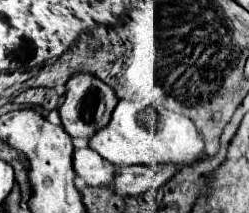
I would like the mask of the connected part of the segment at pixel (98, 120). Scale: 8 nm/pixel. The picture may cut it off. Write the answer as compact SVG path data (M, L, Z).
M75 72L71 74L71 80L67 80L65 94L61 96L61 104L59 104L61 124L65 132L71 134L73 138L87 140L91 132L103 128L109 122L115 104L117 104L117 94L111 86L103 84L97 76L91 76L87 72Z

